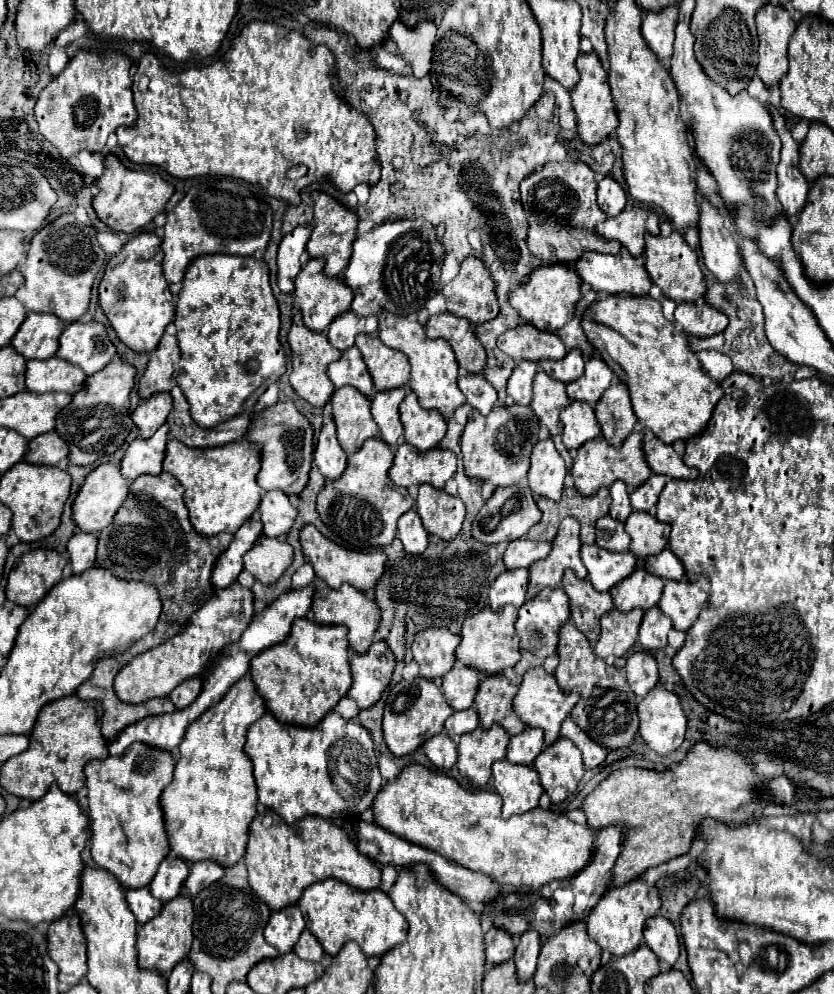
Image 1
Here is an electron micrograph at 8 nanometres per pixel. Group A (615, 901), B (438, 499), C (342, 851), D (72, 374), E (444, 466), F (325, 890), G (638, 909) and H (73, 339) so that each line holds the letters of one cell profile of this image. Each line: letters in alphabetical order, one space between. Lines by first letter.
A G
B
C
D
E
F
H

